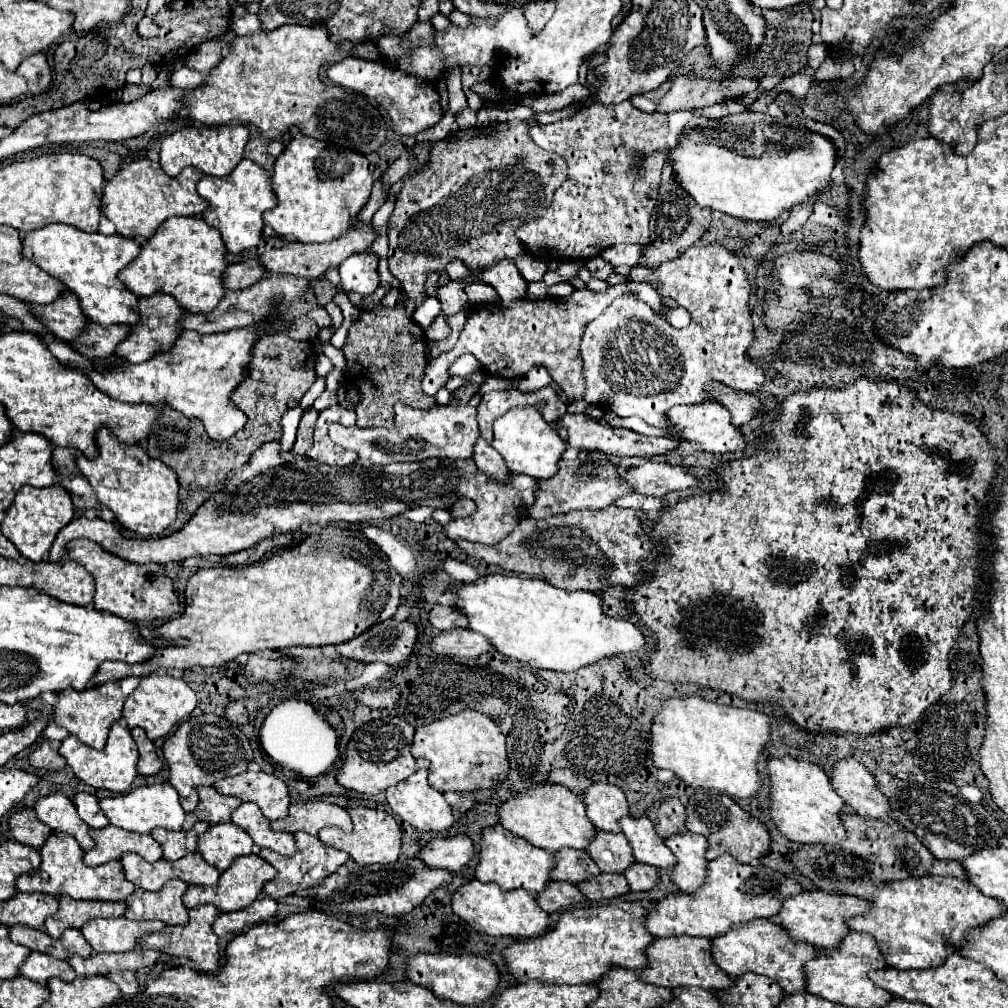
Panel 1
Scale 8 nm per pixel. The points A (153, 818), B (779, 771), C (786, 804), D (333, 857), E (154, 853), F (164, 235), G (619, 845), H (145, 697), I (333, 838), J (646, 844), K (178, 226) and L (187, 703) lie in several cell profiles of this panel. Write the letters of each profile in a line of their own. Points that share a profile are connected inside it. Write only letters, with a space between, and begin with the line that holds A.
A
B C
D
E
F K
G
H L
I
J

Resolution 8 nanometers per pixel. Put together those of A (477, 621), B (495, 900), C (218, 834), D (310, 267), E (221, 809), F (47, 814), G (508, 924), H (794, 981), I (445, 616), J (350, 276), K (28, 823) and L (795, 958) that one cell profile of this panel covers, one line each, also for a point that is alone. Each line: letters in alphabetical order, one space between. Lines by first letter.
A
B G
C
D
E
F
H L
I
J
K

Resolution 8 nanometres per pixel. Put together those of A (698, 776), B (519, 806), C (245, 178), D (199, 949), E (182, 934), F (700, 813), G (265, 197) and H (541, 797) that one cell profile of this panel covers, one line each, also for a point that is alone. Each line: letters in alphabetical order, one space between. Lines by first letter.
A
B H
C G
D E
F

